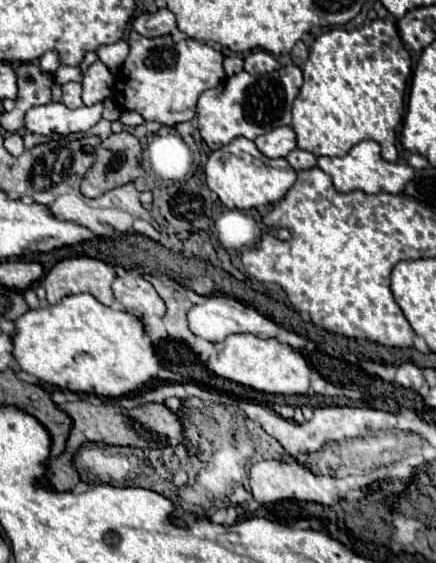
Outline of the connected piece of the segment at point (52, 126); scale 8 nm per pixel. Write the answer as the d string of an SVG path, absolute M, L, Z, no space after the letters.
M45 104L45 106L33 106L25 114L25 128L31 134L73 134L73 132L85 132L91 126L95 126L101 120L103 104L95 104L91 108L81 106L75 110L65 108L63 104Z

